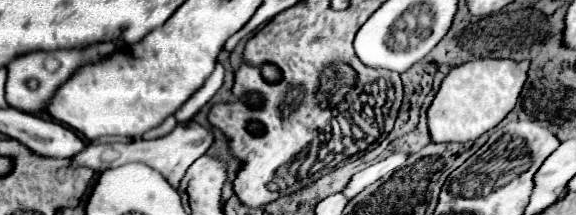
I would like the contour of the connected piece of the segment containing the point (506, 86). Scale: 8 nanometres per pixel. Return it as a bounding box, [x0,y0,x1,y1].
[428,58,528,144]

